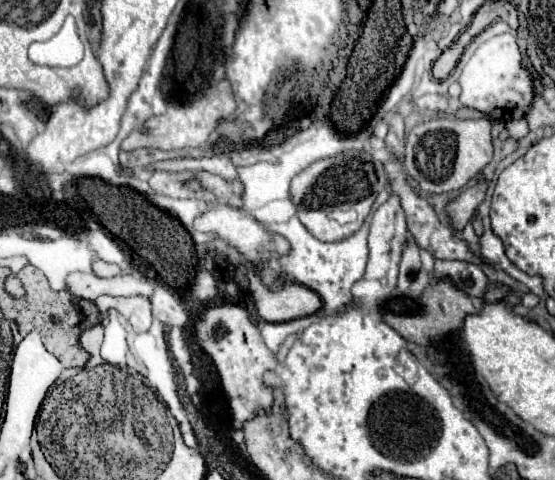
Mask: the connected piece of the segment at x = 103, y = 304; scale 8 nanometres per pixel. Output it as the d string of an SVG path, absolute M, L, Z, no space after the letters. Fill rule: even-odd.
M100 296L96 298L96 306L100 312L110 312L110 310L120 312L136 332L146 332L152 324L150 300L144 296L130 296L130 298Z

